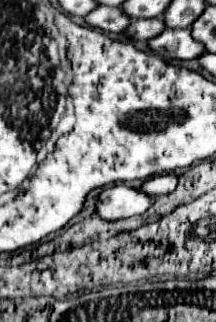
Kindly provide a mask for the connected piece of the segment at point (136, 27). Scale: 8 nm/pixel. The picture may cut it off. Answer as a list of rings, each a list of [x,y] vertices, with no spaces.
[[[149,18],[149,20],[133,20],[125,34],[131,38],[131,40],[139,40],[139,42],[145,42],[153,36],[157,36],[159,32],[165,30],[165,24],[161,18]]]

